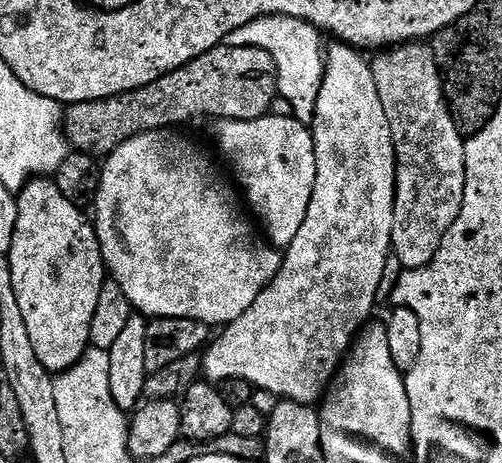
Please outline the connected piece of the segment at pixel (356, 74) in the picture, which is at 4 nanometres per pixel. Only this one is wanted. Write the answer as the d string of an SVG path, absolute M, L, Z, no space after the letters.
M333 43L333 46L328 46L327 52L325 53L325 74L321 80L321 86L319 87L319 99L317 100L317 106L315 107L315 115L311 122L311 128L313 131L313 142L315 143L315 191L311 191L311 207L307 207L307 219L303 219L303 227L299 227L299 235L295 235L295 239L289 245L288 249L284 250L281 258L281 270L279 275L275 275L275 279L271 284L268 285L259 295L259 299L255 299L255 303L251 303L251 307L247 307L247 311L243 311L243 315L239 315L239 319L235 319L231 324L224 326L220 330L221 333L212 338L211 344L204 350L203 353L203 373L210 382L220 383L227 379L247 379L247 383L251 383L254 390L260 391L261 389L265 393L274 393L274 398L284 399L286 401L298 401L304 405L313 405L314 403L320 402L325 396L326 389L329 388L330 381L333 380L333 376L337 374L337 368L342 363L342 360L346 353L349 352L349 346L353 344L358 333L361 332L361 326L366 324L374 316L373 304L377 301L377 292L381 289L381 280L385 277L385 268L388 267L389 261L391 265L391 250L393 244L391 243L391 231L393 230L393 223L395 221L395 187L397 186L397 160L395 159L395 145L391 139L391 123L387 123L387 111L383 111L383 103L379 100L379 91L375 91L375 75L373 74L373 66L367 60L365 61L366 54L353 48L352 45L346 45L344 43Z

